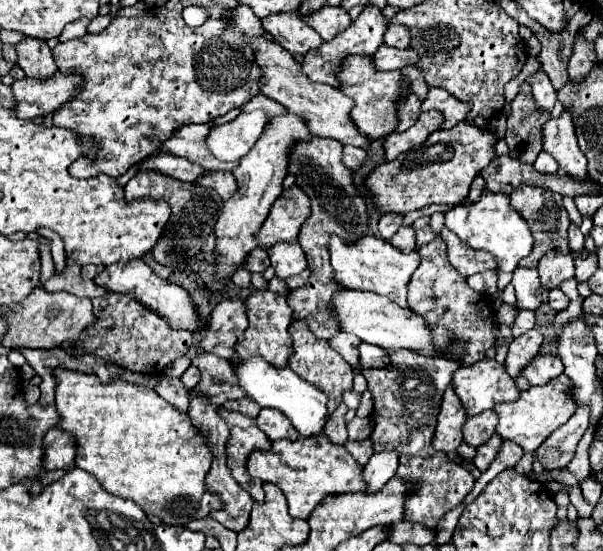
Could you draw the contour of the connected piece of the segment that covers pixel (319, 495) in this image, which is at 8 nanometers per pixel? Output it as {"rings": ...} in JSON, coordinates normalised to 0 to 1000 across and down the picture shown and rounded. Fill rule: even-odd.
{"rings":[[[542,791],[496,795],[496,802],[463,799],[453,806],[453,817],[420,820],[413,828],[410,853],[416,864],[433,868],[436,875],[466,882],[476,904],[483,936],[499,944],[509,944],[522,926],[522,918],[529,918],[529,911],[536,911],[539,900],[605,889],[602,846],[572,817],[572,809],[552,806]]]}

